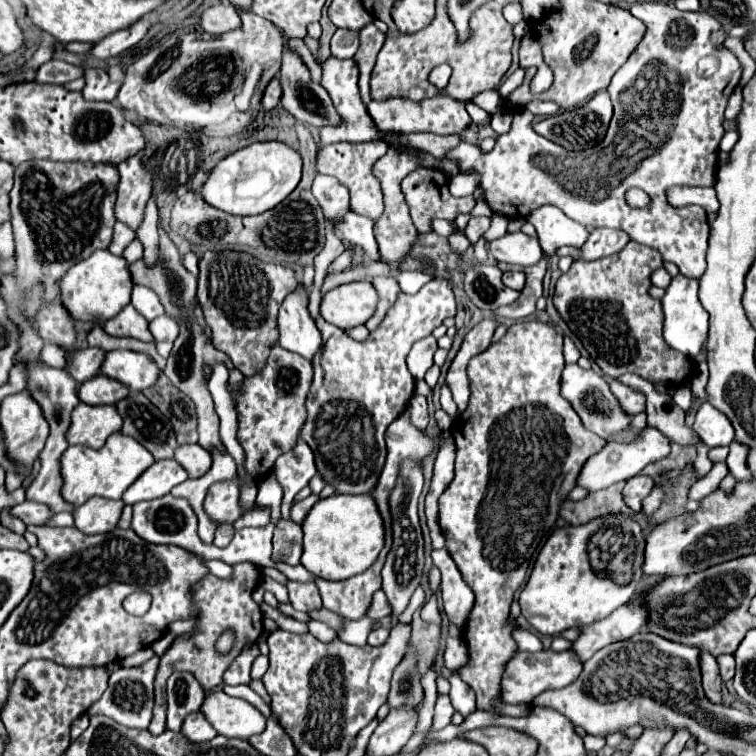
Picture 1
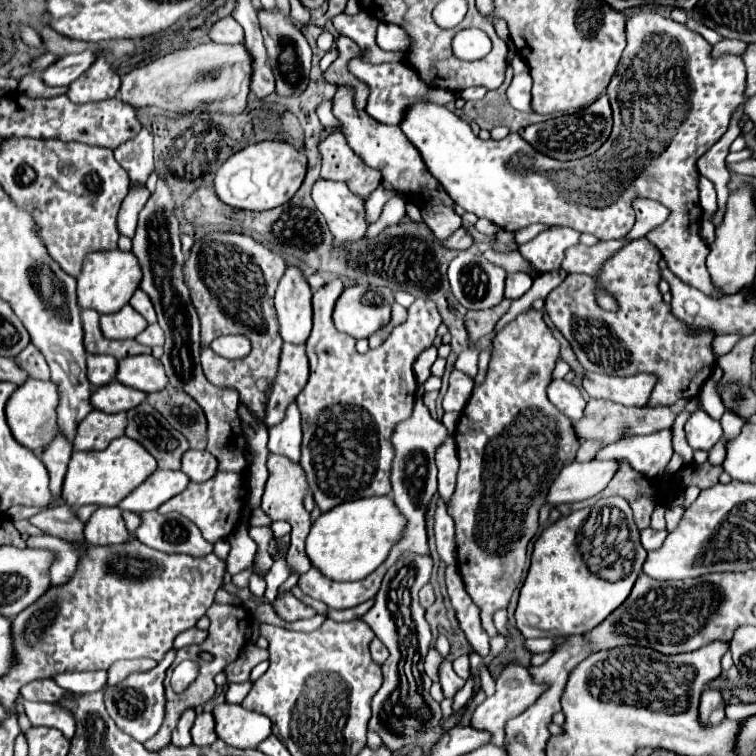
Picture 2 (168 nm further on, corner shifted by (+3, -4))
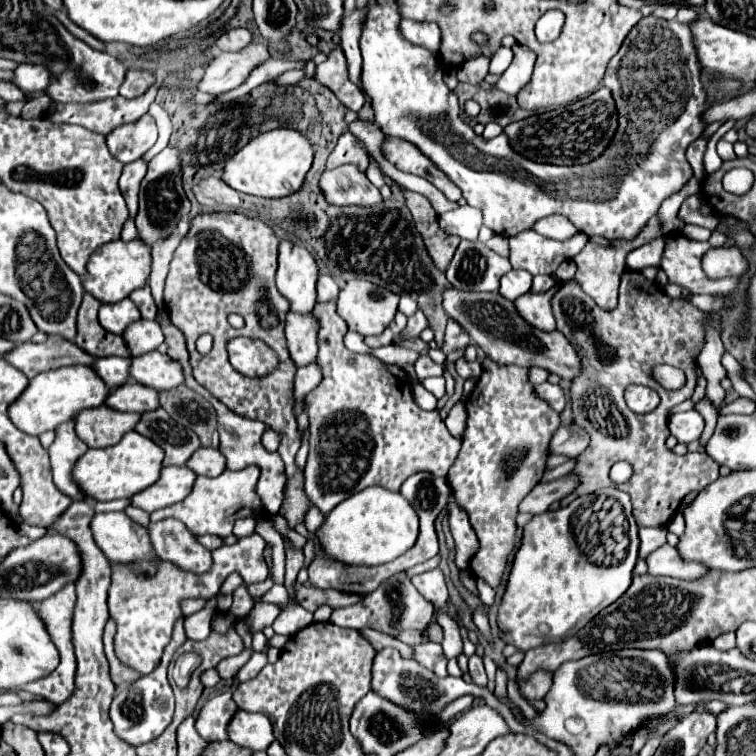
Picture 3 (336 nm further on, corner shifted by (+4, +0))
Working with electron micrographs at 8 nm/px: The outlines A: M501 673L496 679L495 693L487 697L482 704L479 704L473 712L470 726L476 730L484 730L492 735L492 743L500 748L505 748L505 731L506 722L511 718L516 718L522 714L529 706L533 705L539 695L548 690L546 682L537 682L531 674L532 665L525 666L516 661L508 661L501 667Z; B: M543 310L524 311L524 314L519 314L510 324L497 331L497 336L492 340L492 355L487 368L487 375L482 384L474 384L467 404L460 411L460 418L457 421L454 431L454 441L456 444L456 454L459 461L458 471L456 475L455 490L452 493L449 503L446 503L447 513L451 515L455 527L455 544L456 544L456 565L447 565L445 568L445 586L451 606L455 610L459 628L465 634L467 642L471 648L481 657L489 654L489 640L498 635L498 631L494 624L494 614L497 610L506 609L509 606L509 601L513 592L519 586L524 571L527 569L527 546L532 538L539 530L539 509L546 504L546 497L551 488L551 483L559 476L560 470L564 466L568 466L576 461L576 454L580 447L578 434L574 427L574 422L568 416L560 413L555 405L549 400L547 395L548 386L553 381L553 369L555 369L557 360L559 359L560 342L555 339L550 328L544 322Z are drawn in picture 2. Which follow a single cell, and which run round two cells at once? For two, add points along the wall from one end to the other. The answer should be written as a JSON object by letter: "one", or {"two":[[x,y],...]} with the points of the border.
{"A":"one","B":{"two":[[456,564],[463,587],[479,612],[481,628],[490,638]]}}

